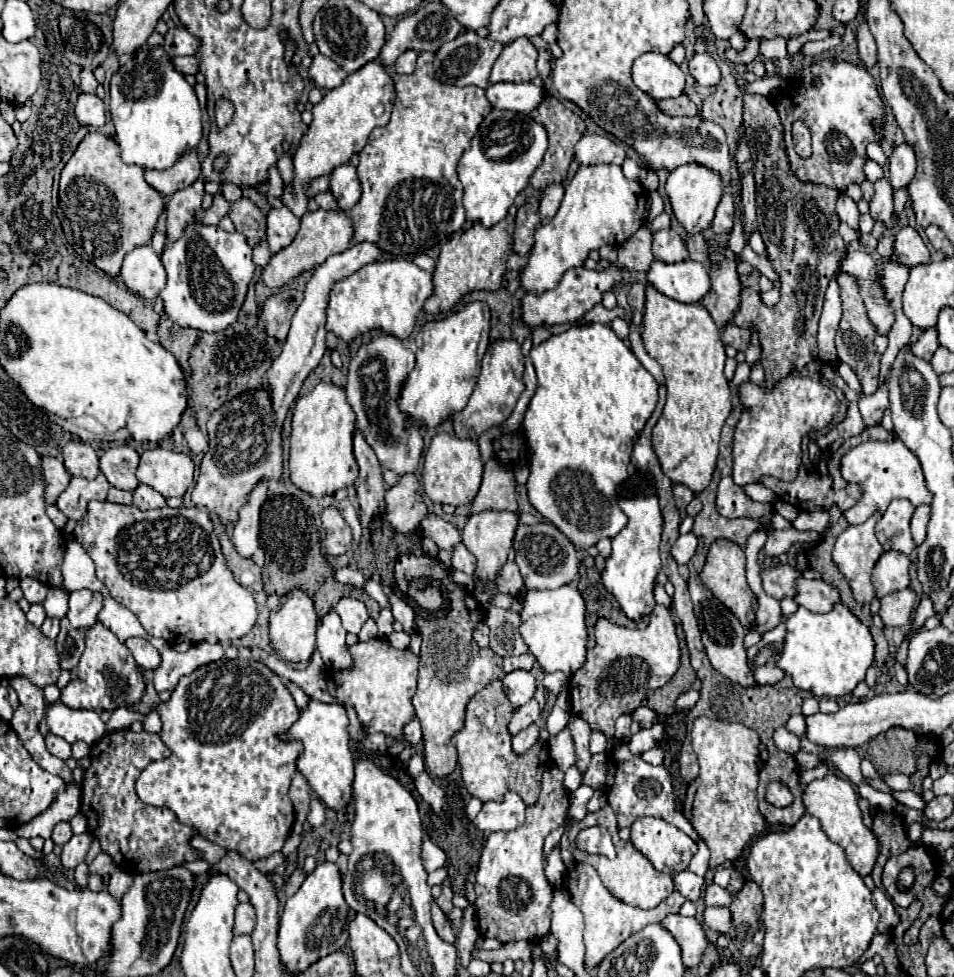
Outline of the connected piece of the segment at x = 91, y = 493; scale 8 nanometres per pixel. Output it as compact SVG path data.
M100 473L96 479L88 481L84 477L72 477L68 489L58 497L56 505L58 509L68 517L78 521L80 517L84 517L86 513L86 505L96 499L96 501L104 501L106 493L108 493L108 479Z

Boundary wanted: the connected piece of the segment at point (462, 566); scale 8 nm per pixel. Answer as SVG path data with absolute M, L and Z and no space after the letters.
M464 543L456 545L456 549L452 549L452 567L472 575L476 569L476 557L472 557L472 553L464 547Z

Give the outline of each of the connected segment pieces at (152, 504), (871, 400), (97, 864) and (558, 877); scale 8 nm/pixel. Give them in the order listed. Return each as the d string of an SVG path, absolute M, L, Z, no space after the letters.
M138 485L136 491L134 491L134 505L138 509L156 509L156 507L164 507L166 505L166 499L154 491L152 487L148 485Z
M888 381L882 383L874 395L860 397L860 413L866 427L878 425L886 409L888 409Z
M104 851L88 865L88 869L90 869L90 873L98 873L98 875L112 875L114 871L116 871L116 865L114 865L114 861L110 859L110 855L106 855Z
M556 847L550 857L548 857L548 865L546 865L546 877L550 881L552 887L560 889L562 887L562 881L564 881L564 873L566 873L566 867L560 859L560 847Z

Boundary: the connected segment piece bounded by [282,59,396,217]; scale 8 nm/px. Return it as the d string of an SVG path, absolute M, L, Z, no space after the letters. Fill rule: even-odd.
M376 59L376 61L368 61L368 65L364 65L364 69L358 69L356 73L350 73L344 83L332 91L328 91L320 103L314 105L312 109L312 115L314 115L314 121L310 123L310 129L308 133L304 135L296 155L294 155L294 187L284 187L284 193L282 193L282 201L286 203L286 207L296 215L296 217L302 217L306 211L308 211L308 197L304 195L304 183L308 183L310 179L314 177L320 177L320 175L326 175L326 173L332 173L334 167L338 165L346 165L348 159L362 151L366 141L368 141L368 135L372 133L372 129L376 127L384 127L388 125L390 121L390 111L392 111L392 103L394 103L394 81L392 81L392 75L390 71Z

